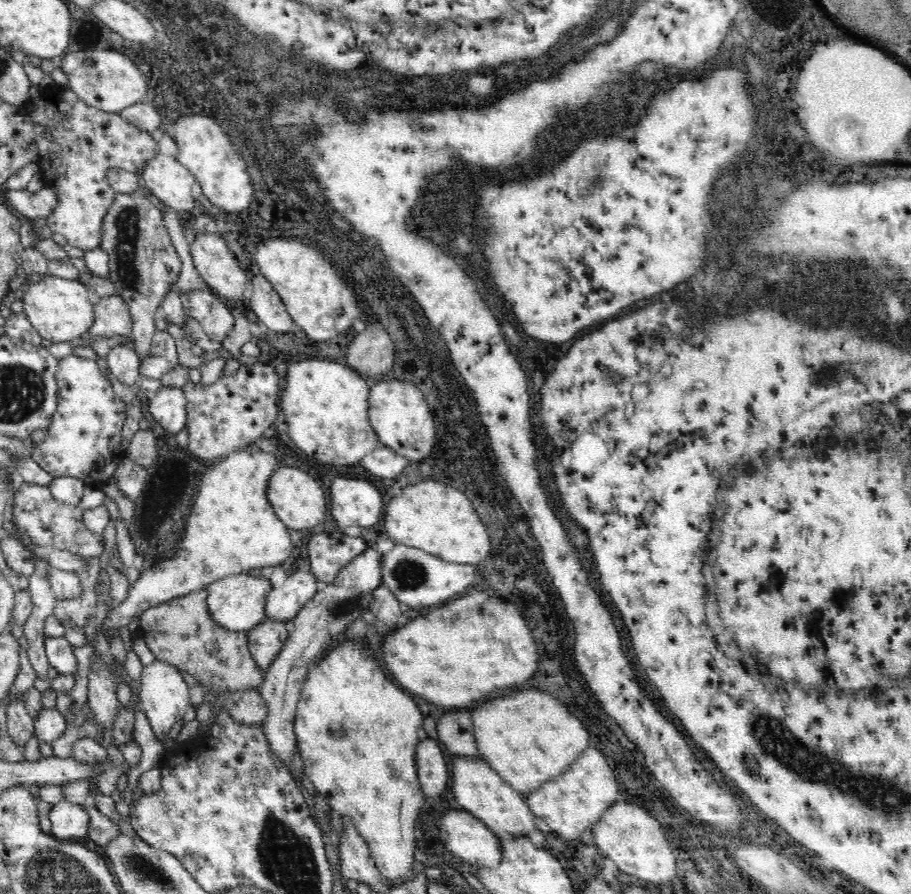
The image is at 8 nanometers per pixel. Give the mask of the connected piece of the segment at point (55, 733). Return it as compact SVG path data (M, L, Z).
M52 703L45 706L35 718L35 736L40 742L49 745L56 743L68 733L70 725L62 711L54 708Z

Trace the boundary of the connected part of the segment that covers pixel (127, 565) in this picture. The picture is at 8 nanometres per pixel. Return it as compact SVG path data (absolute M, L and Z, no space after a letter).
M106 495L102 504L104 504L105 507L108 508L108 511L110 512L110 519L113 523L115 522L115 543L117 546L119 558L123 564L123 567L121 567L121 572L123 572L124 575L130 578L130 586L132 586L132 584L134 584L134 582L136 582L136 580L140 576L137 570L132 569L132 562L136 554L134 543L132 542L132 540L130 540L130 536L126 534L125 523L122 520L120 513L118 512L119 508L117 507L117 503L115 502L115 500Z

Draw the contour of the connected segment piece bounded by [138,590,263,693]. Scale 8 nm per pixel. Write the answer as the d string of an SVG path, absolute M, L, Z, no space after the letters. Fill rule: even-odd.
M192 590L188 594L178 595L178 598L146 610L140 620L141 626L138 635L144 639L158 661L166 662L189 673L198 682L208 686L213 693L246 687L259 688L263 678L247 645L247 632L230 631L218 624L207 606L207 594L207 590Z

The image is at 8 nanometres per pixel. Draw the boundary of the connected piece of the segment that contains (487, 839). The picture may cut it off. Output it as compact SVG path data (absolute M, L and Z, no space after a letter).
M452 809L452 812L444 814L440 820L437 820L437 827L440 830L440 838L445 844L445 848L464 862L481 869L490 869L502 864L502 860L504 860L502 839L484 821L466 809Z

